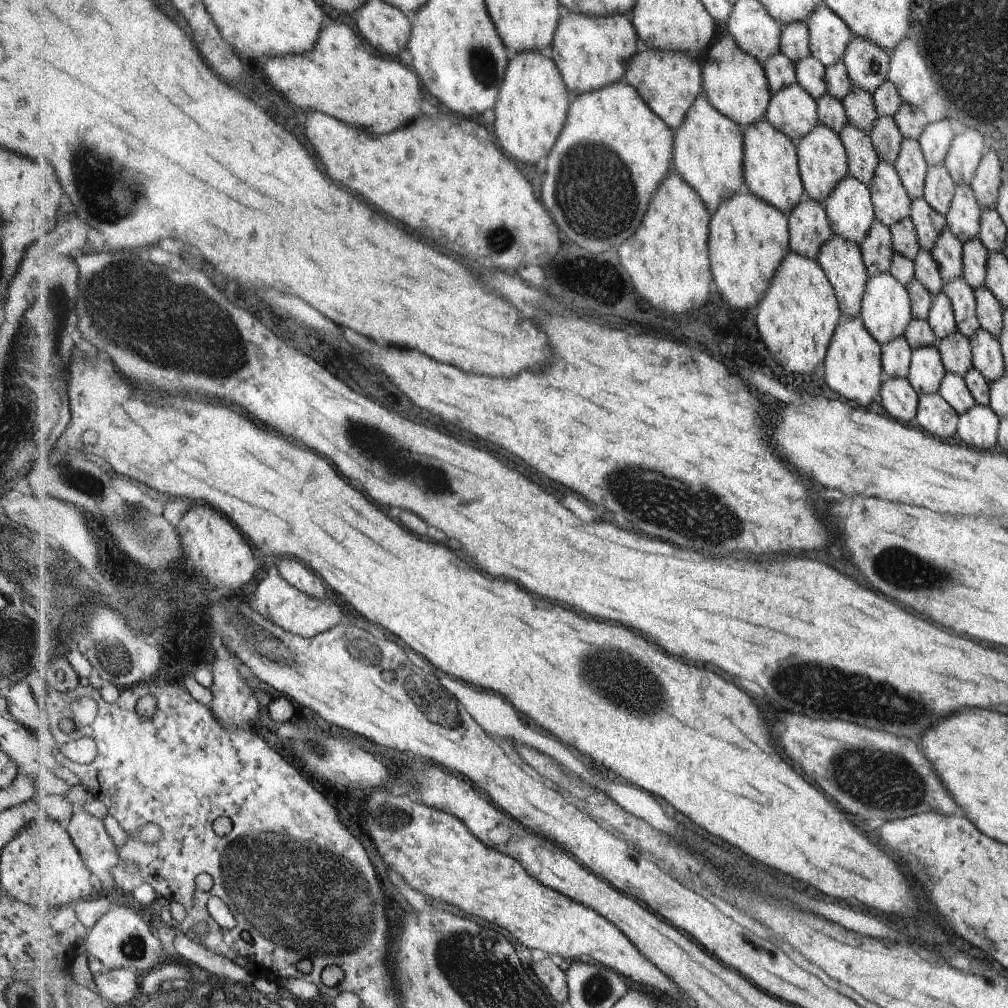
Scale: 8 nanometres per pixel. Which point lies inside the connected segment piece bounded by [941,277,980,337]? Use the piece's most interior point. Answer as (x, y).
(962, 298)

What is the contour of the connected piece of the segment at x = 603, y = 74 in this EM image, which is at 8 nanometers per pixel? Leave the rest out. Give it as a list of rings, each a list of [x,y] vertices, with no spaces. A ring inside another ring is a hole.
[[[564,11],[549,53],[573,96],[579,96],[625,80],[628,66],[638,54],[637,36],[636,25],[629,15],[596,17]]]

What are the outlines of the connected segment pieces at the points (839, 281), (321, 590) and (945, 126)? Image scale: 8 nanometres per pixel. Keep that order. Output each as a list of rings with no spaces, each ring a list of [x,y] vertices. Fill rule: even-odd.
[[[834,234],[824,244],[818,260],[835,289],[843,318],[859,318],[863,310],[865,293],[867,292],[870,279],[869,269],[867,268],[861,245]]]
[[[285,558],[279,562],[280,575],[285,577],[285,580],[289,581],[289,584],[295,586],[299,590],[309,594],[309,596],[315,596],[315,598],[323,598],[325,596],[325,582],[323,578],[319,578],[311,568],[303,566],[299,560],[291,560],[291,558]]]
[[[947,120],[924,126],[918,136],[918,142],[924,159],[927,161],[927,166],[941,166],[944,164],[944,158],[953,137],[953,132]]]

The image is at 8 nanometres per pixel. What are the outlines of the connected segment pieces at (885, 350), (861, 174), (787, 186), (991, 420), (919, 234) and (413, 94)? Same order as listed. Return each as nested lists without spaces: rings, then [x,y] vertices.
[[[903,337],[881,345],[881,364],[885,379],[905,379],[911,366],[912,349]]]
[[[849,124],[840,135],[848,152],[850,174],[870,186],[881,161],[870,133]]]
[[[767,118],[744,130],[746,189],[761,197],[761,200],[780,209],[781,212],[790,213],[796,206],[799,206],[807,194],[800,173],[797,143],[776,129]]]
[[[976,403],[967,412],[959,414],[956,433],[965,444],[981,447],[983,451],[997,449],[997,435],[999,434],[999,417],[988,406]]]
[[[922,198],[910,201],[909,218],[914,224],[918,245],[924,251],[930,252],[936,240],[940,238],[940,232],[946,228],[946,218]]]
[[[339,22],[326,24],[321,32],[321,40],[317,40],[317,48],[305,52],[305,54],[295,54],[295,56],[273,56],[265,62],[265,75],[276,89],[281,90],[295,106],[303,110],[321,110],[325,114],[331,114],[347,124],[367,128],[373,134],[387,134],[393,132],[411,120],[415,120],[421,114],[421,102],[423,102],[423,92],[421,92],[421,82],[419,76],[409,70],[405,64],[399,60],[387,60],[384,54],[378,54],[365,48],[365,42],[359,42],[359,34]]]

